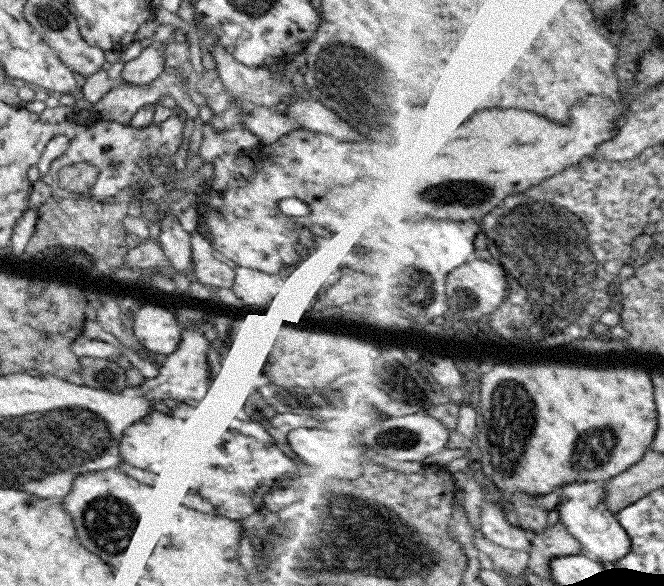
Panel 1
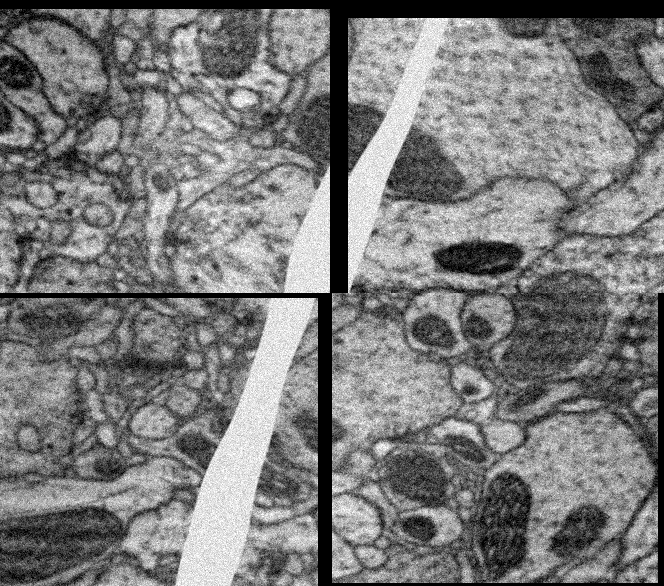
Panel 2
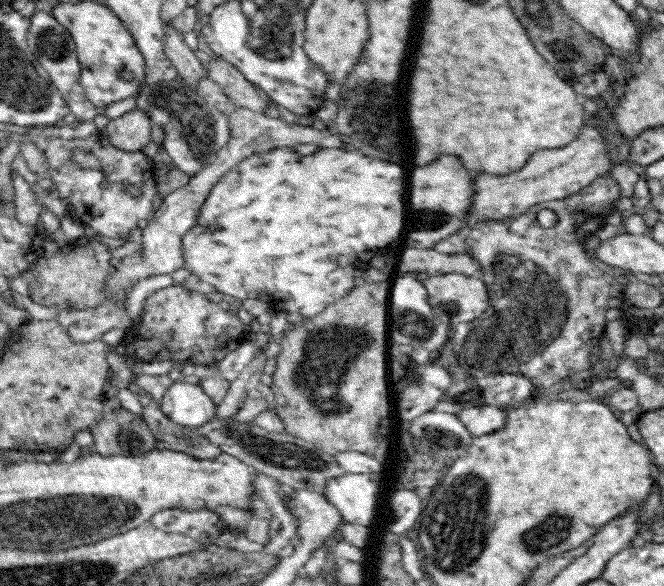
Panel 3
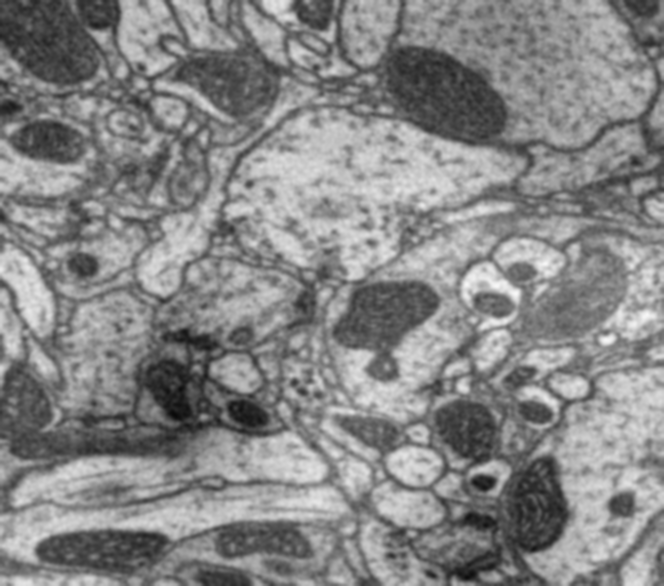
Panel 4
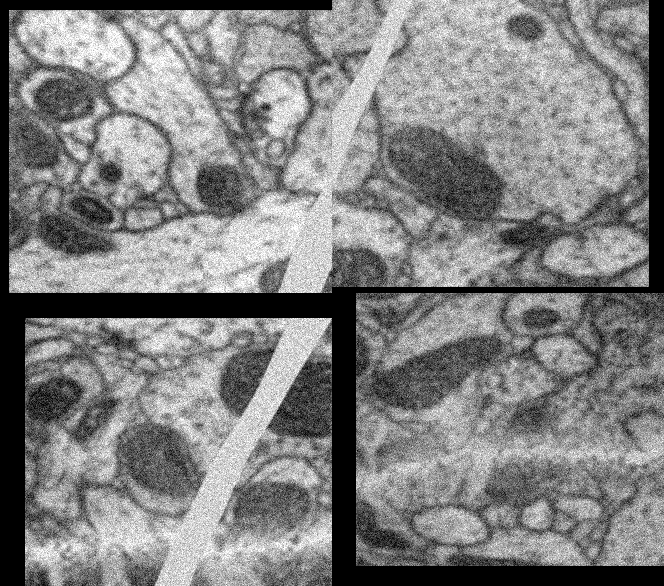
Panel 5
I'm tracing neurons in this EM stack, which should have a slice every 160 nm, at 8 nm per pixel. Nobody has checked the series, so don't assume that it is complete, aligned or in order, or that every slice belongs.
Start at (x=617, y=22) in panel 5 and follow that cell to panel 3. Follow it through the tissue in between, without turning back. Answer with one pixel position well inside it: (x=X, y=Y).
(x=562, y=42)

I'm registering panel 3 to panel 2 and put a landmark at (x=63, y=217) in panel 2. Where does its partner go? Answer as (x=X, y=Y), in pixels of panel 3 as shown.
(x=90, y=192)

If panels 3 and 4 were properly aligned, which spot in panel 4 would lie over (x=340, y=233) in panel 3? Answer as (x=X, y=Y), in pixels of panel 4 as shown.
(x=381, y=197)

